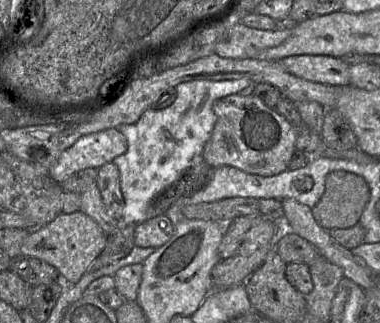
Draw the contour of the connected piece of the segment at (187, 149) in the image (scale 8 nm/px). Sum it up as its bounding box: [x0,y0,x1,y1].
[113,78,254,226]

